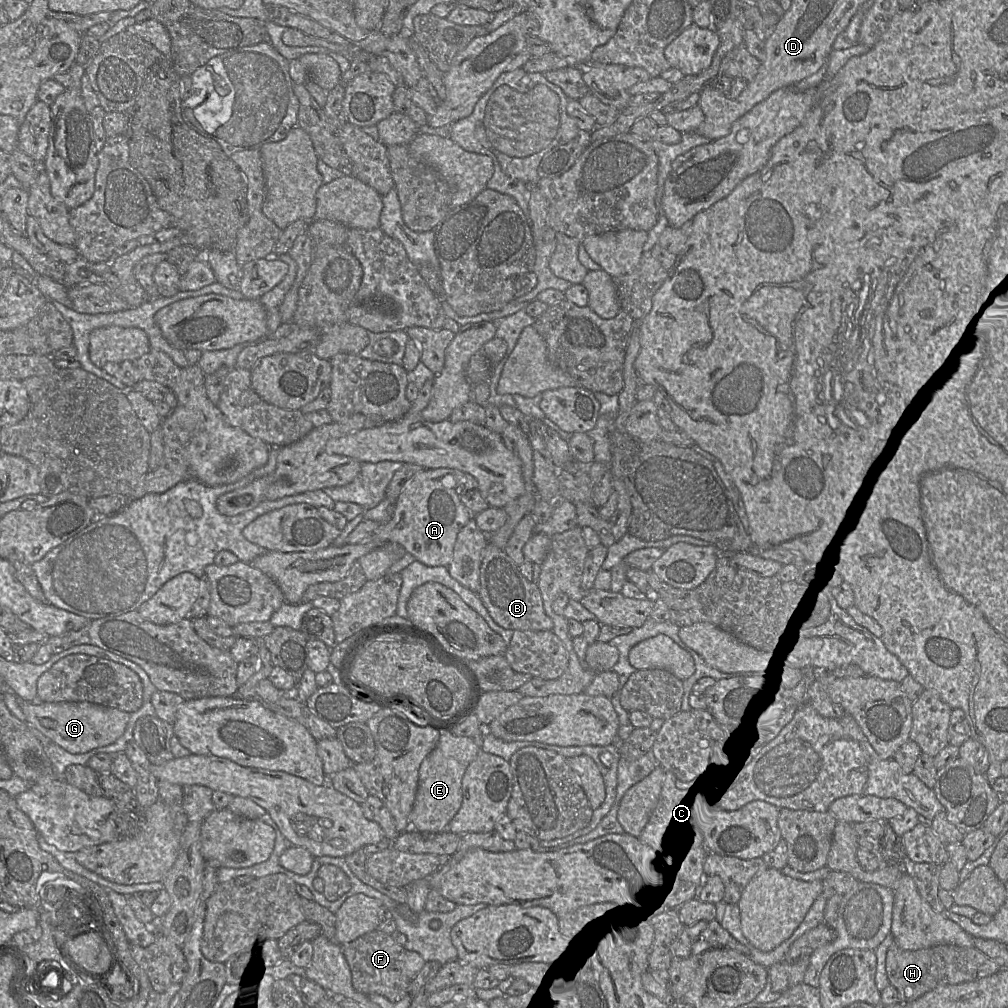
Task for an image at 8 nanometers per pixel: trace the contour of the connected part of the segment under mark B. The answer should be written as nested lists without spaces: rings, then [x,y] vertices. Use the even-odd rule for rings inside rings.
[[[489,541],[483,549],[479,581],[477,594],[498,625],[511,630],[553,631],[553,621],[544,611],[538,585],[523,576],[519,565],[507,555],[504,549],[498,548]]]

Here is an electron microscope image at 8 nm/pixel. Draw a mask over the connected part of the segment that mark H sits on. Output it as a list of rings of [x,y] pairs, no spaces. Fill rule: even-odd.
[[[893,942],[886,956],[887,977],[890,985],[897,989],[900,1002],[911,1002],[938,987],[985,978],[1000,969],[995,961],[978,949],[952,944],[936,945],[920,950],[904,950]]]

